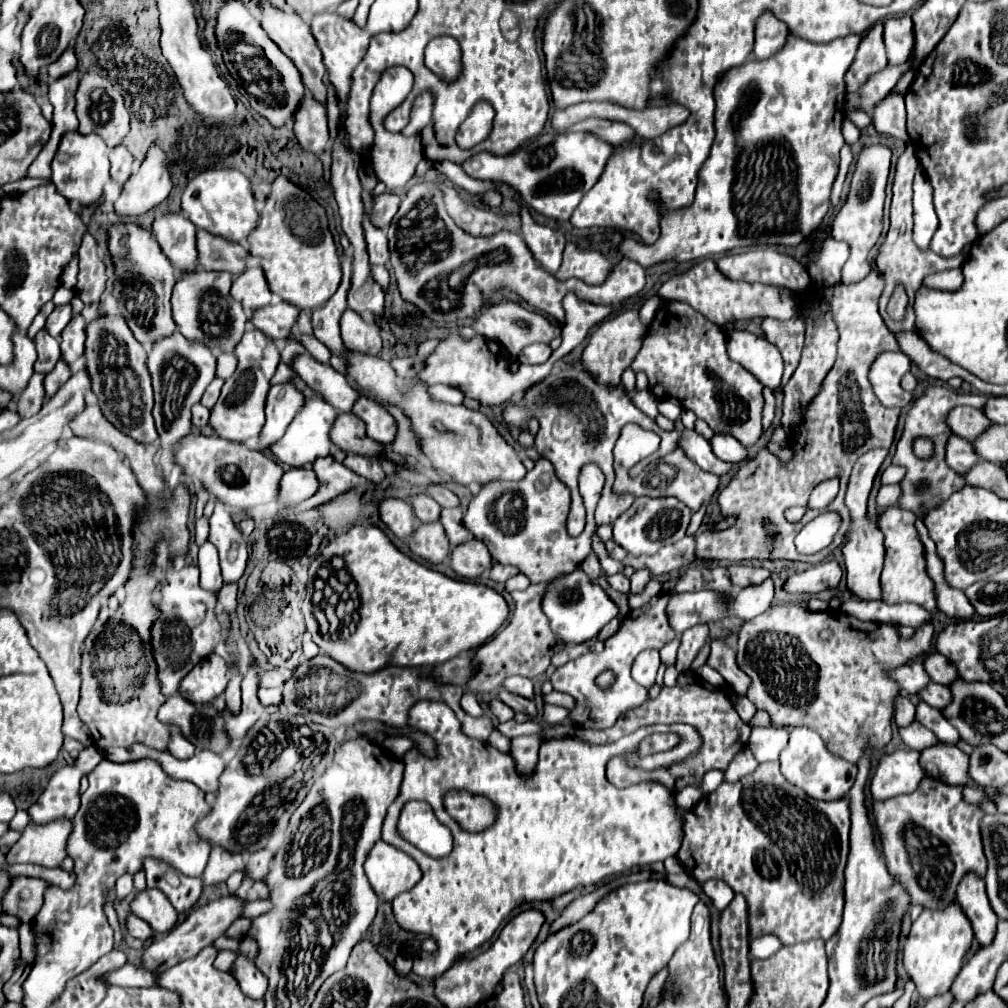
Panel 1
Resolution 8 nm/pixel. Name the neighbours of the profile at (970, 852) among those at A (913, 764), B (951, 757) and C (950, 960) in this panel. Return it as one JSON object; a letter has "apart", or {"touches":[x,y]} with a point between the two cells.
{"A":{"touches":[900,794]},"B":{"touches":[943,781]},"C":{"touches":[939,908]}}

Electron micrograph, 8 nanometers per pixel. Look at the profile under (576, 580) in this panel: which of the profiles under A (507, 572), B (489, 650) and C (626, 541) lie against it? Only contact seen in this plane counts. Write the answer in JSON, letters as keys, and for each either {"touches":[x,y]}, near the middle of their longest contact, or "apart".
{"A":"apart","B":{"touches":[547,617]},"C":"apart"}

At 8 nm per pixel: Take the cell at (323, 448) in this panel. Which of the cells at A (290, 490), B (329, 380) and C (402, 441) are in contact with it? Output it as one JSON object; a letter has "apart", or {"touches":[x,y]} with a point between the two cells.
{"A":{"touches":[298,467]},"B":{"touches":[327,402]},"C":"apart"}

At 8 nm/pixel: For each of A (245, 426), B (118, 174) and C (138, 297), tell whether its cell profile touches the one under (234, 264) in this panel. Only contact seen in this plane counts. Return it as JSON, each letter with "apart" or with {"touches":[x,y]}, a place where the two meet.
{"A":"apart","B":"apart","C":"apart"}

